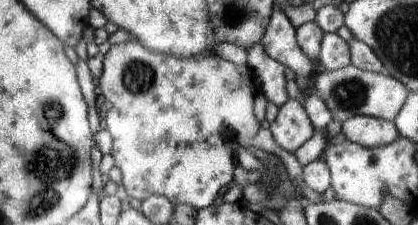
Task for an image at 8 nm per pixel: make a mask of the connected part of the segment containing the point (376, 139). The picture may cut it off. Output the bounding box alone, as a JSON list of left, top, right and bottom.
[342,116,401,148]

